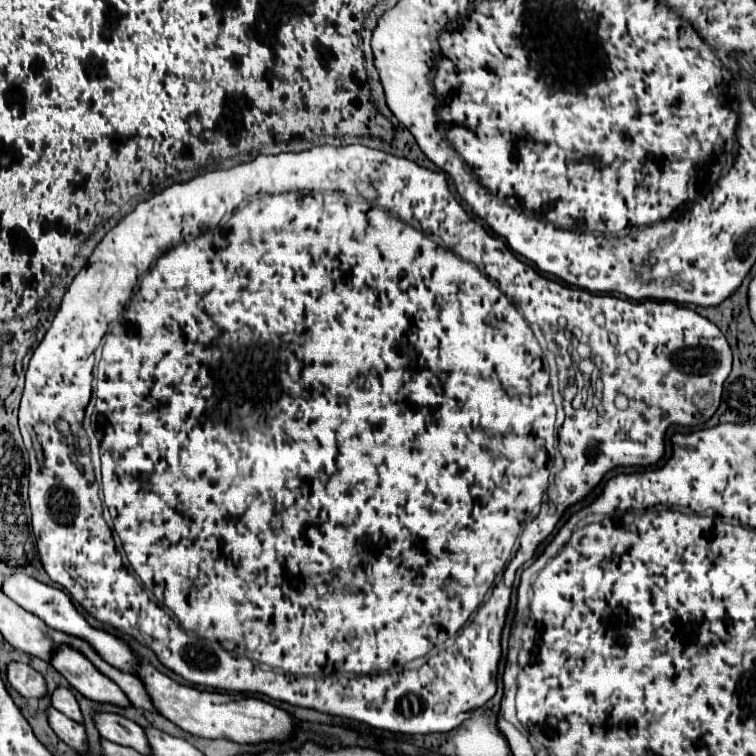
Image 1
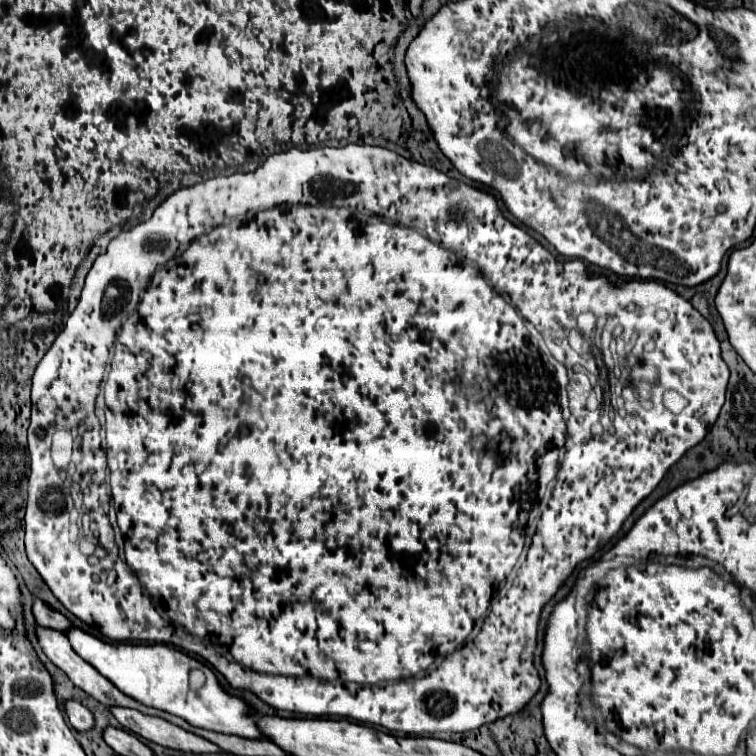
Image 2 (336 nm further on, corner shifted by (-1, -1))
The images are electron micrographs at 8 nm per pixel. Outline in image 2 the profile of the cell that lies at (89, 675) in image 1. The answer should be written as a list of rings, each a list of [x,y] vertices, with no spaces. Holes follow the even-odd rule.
[[[111,706],[109,708],[111,714],[119,720],[119,724],[137,734],[143,736],[151,742],[157,742],[165,748],[173,748],[173,750],[183,750],[183,752],[193,752],[193,754],[215,754],[221,752],[217,746],[213,746],[209,740],[195,736],[191,732],[185,732],[183,728],[163,720],[163,718],[155,718],[155,716],[145,716],[137,710],[131,708],[117,708]]]

